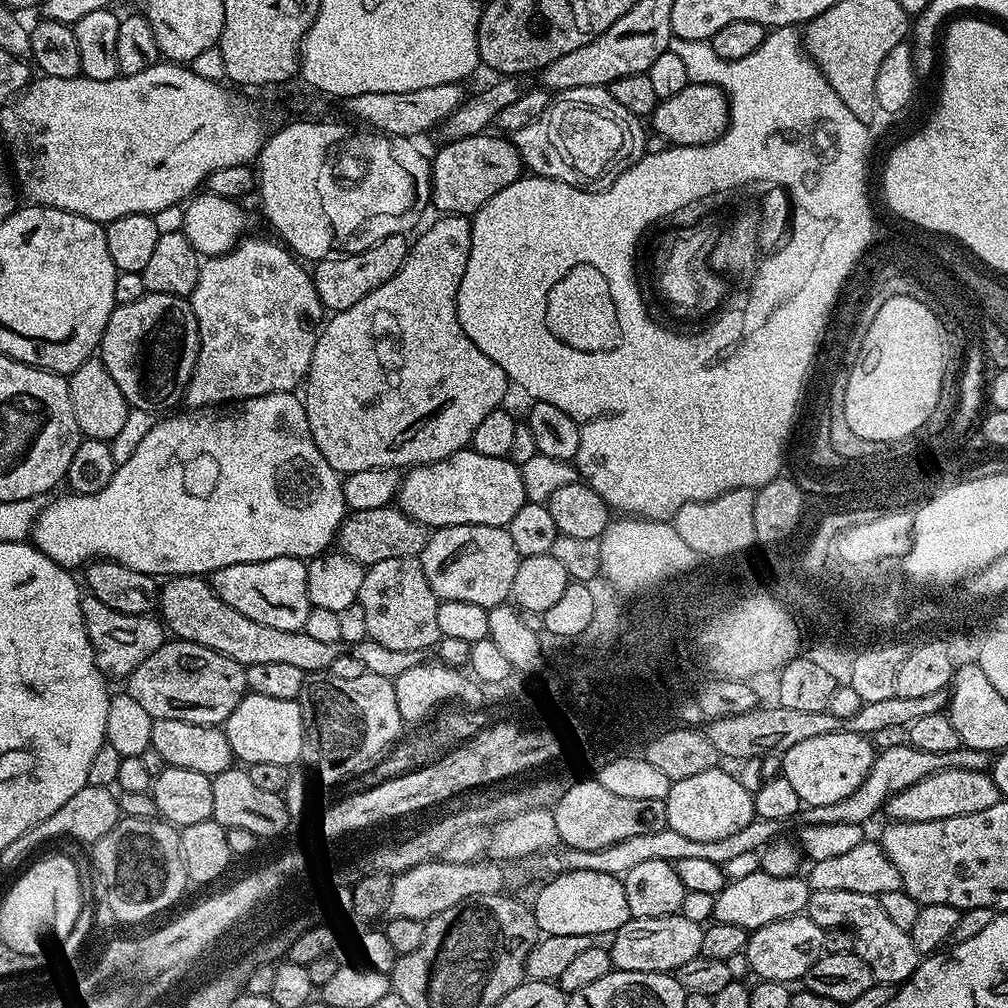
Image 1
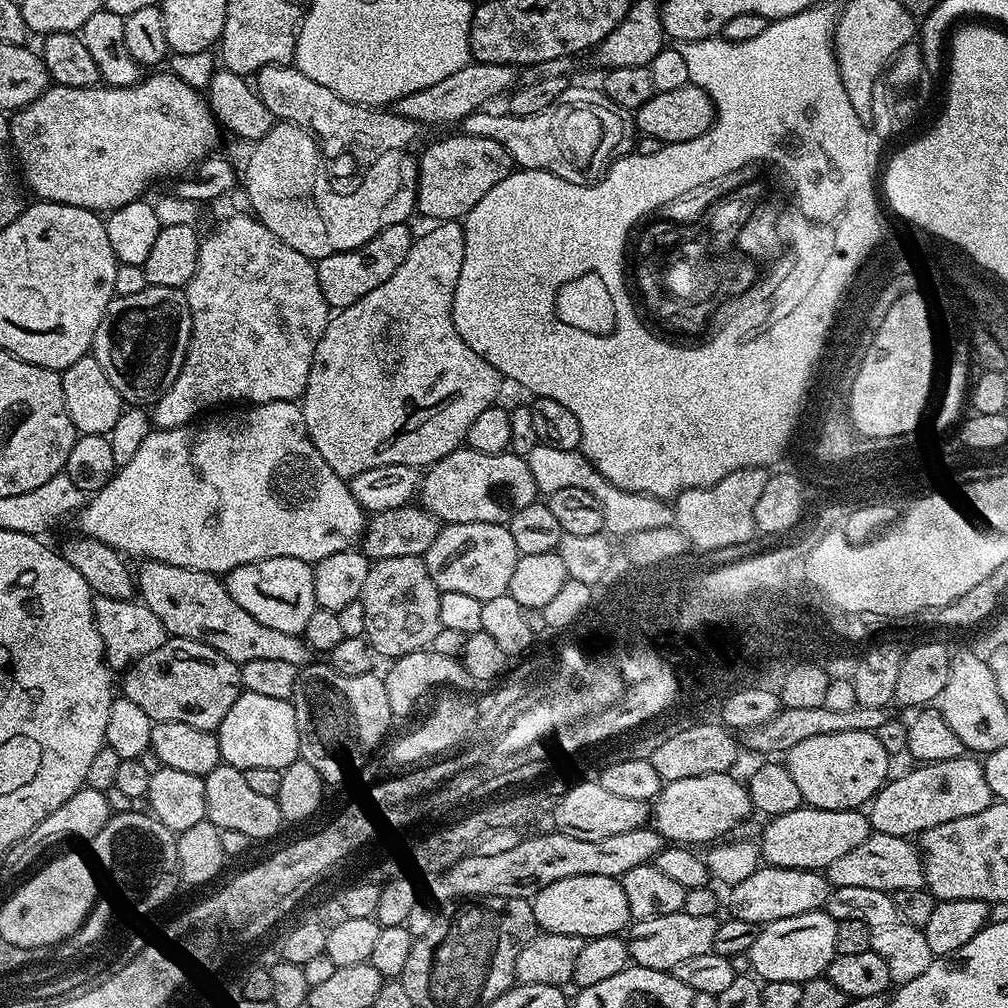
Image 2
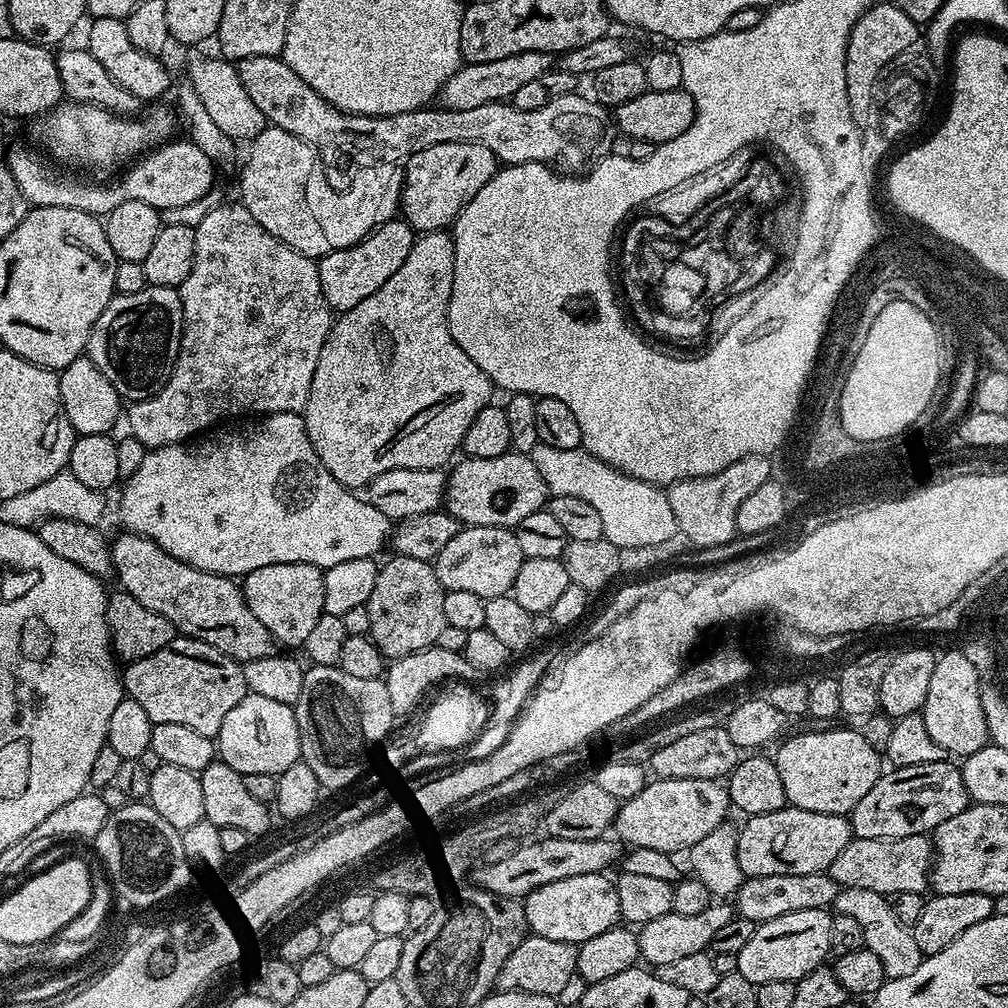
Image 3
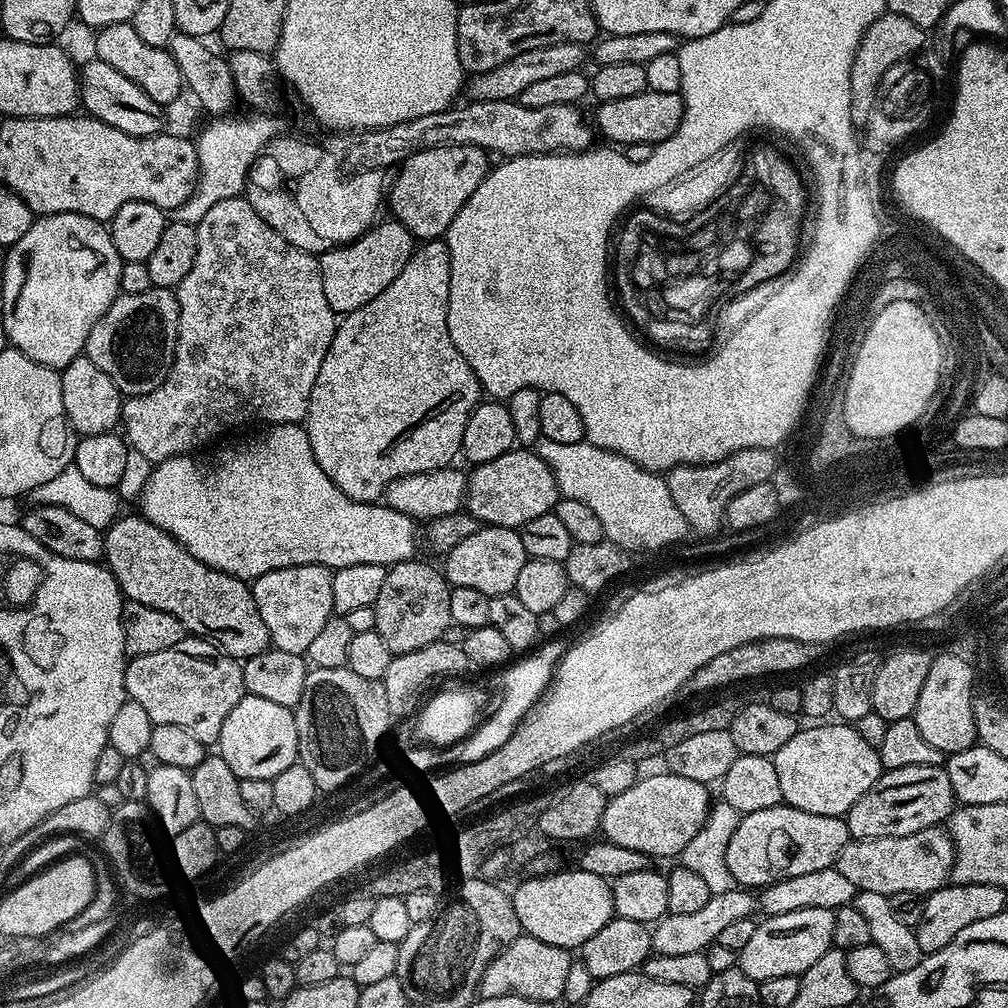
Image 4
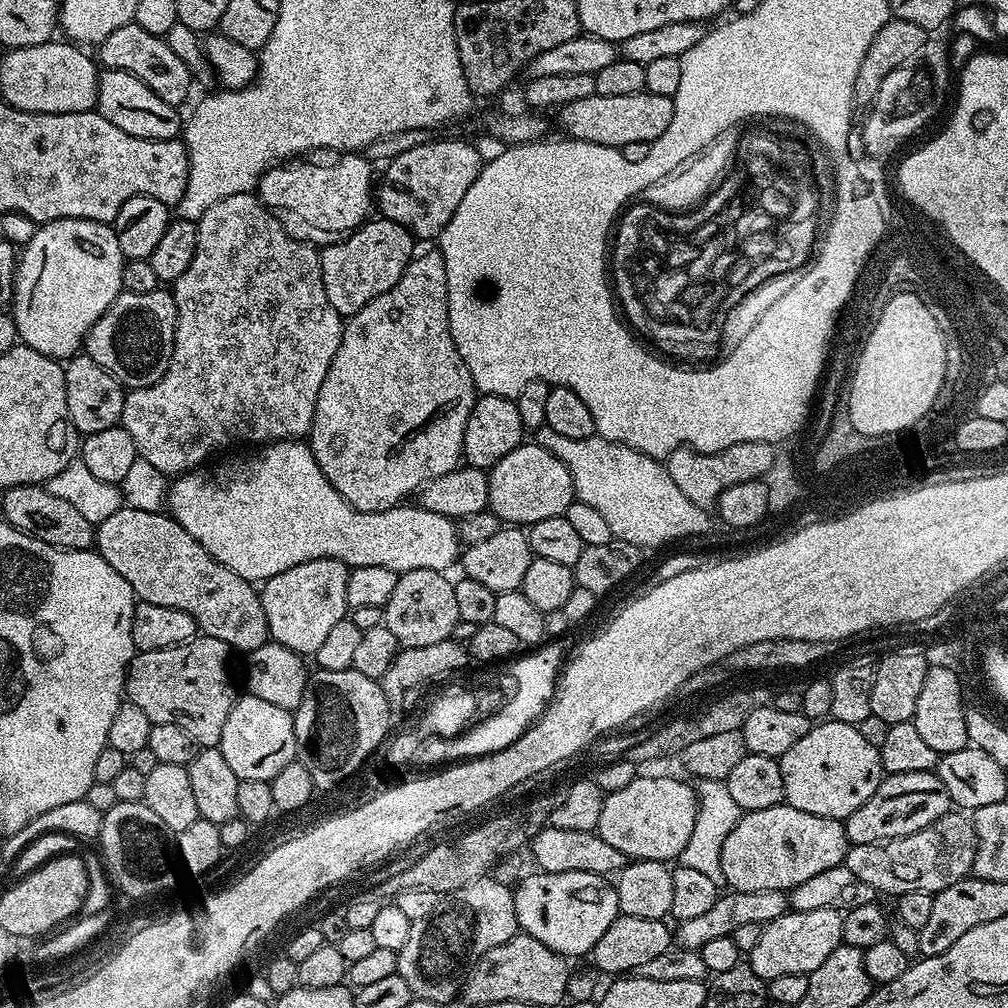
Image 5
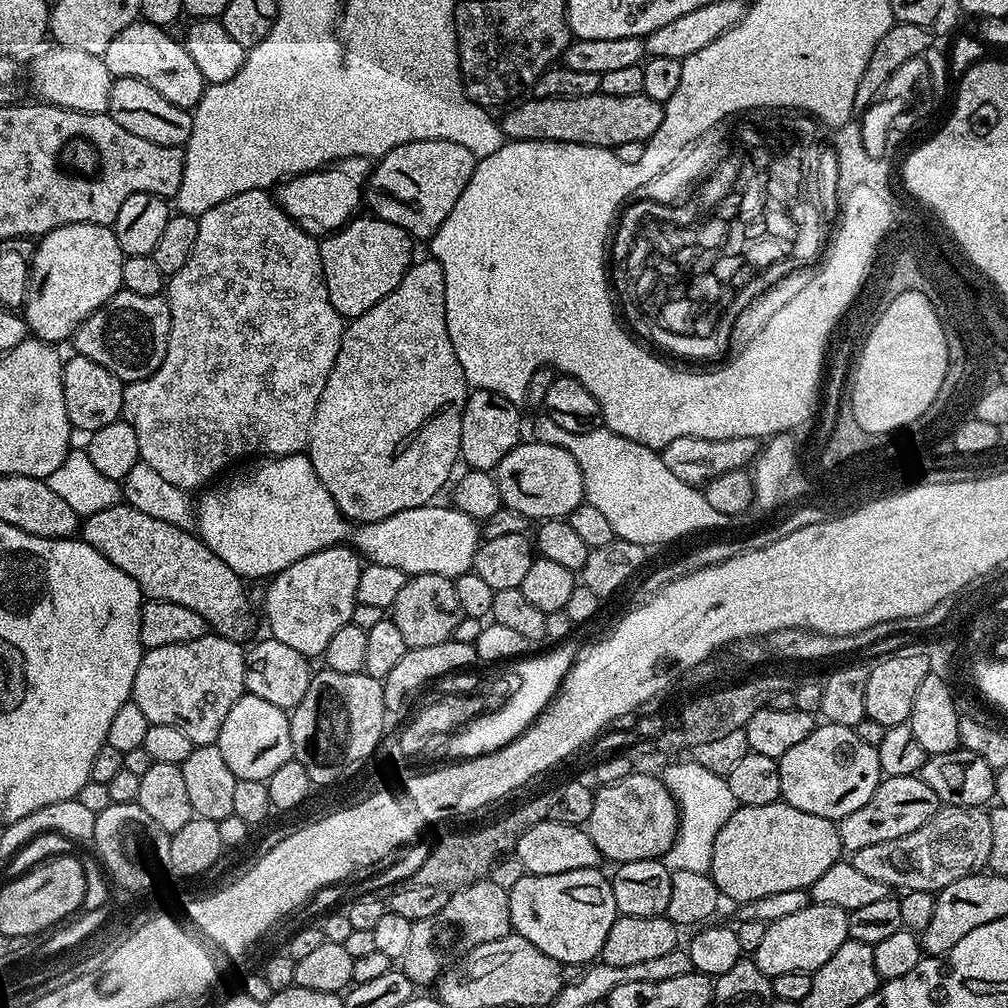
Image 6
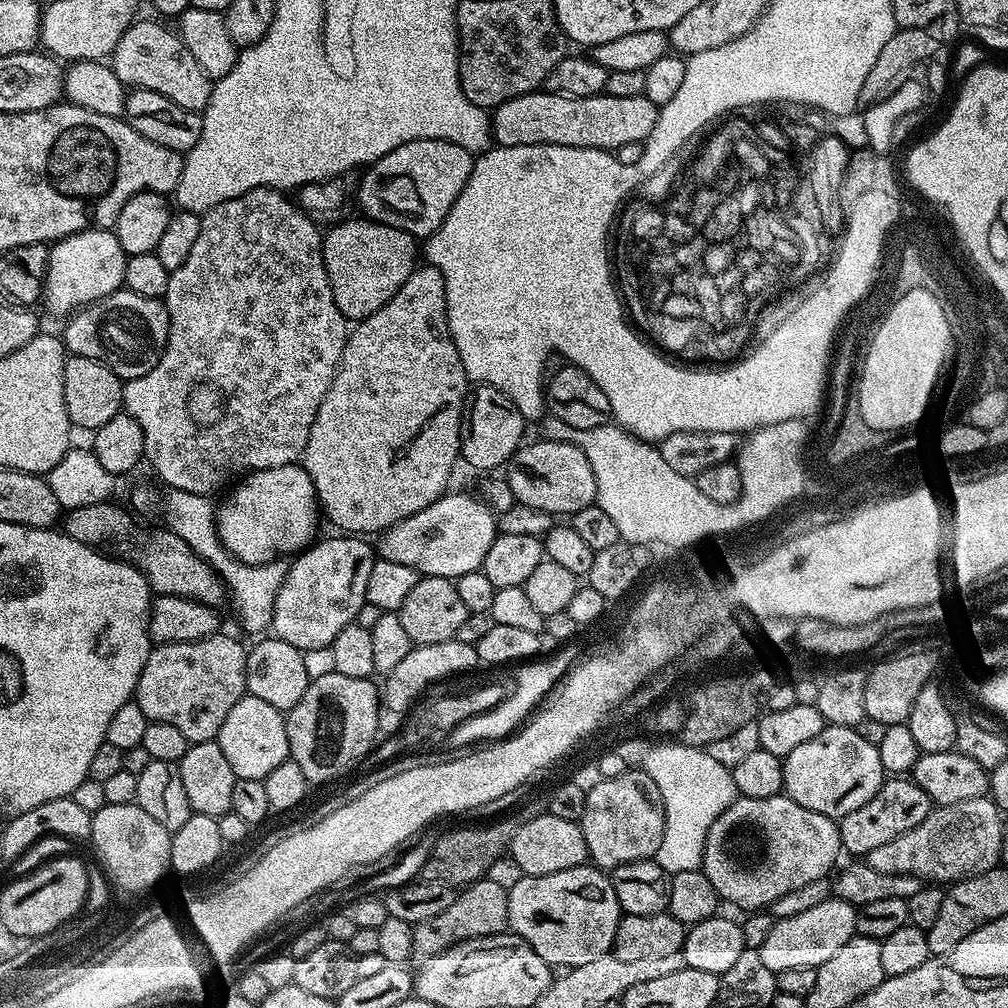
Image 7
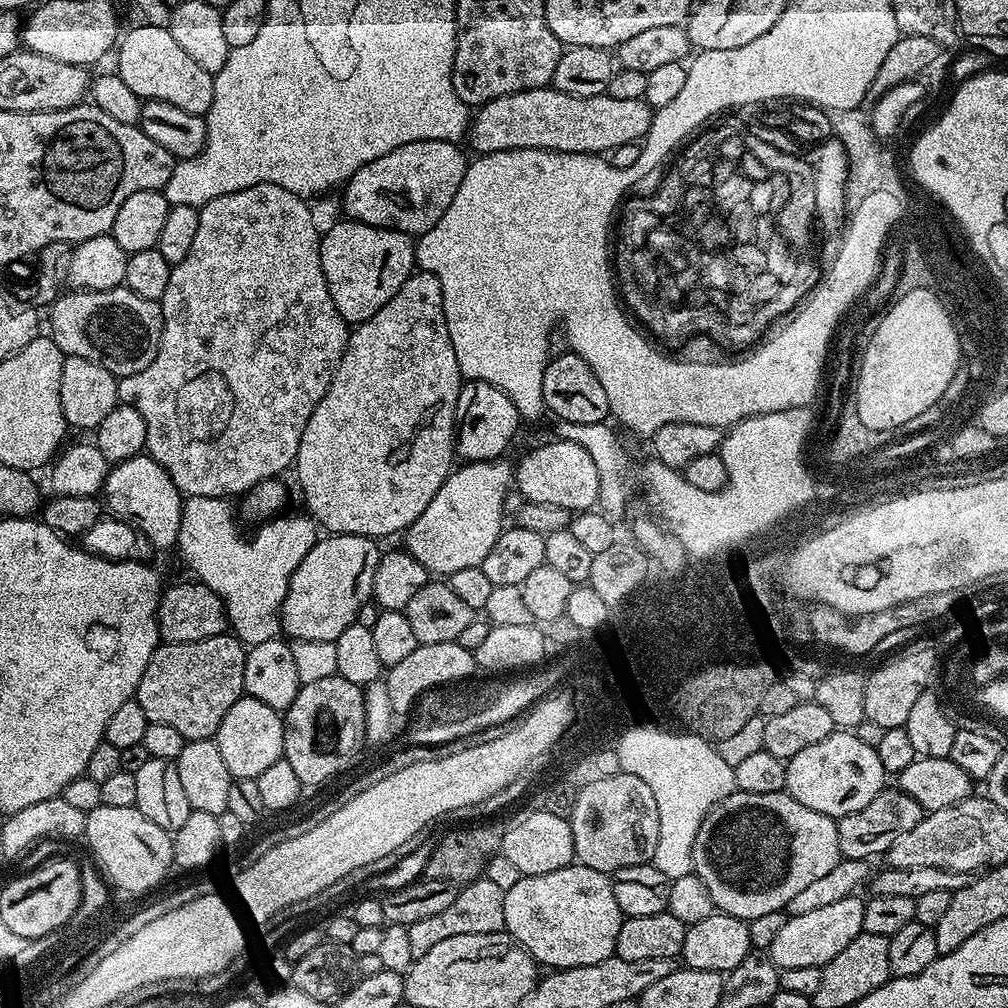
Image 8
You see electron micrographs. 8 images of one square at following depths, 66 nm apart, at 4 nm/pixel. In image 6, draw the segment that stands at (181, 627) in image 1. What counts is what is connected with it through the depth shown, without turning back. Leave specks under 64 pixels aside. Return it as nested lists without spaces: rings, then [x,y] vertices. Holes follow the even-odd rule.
[[[121,502],[110,506],[110,510],[83,517],[82,539],[114,562],[118,570],[126,570],[147,599],[174,602],[195,610],[215,635],[237,642],[253,639],[256,616],[244,590],[245,581],[189,529],[162,522],[162,518],[150,518],[150,514],[142,514],[142,510]]]

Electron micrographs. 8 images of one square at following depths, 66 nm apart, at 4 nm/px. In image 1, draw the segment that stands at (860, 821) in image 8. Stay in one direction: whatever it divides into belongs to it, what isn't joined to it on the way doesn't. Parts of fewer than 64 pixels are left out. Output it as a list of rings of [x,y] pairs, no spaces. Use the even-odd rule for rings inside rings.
[[[944,768],[887,799],[889,821],[934,822],[938,818],[958,818],[986,810],[1002,799],[998,786],[987,771]]]

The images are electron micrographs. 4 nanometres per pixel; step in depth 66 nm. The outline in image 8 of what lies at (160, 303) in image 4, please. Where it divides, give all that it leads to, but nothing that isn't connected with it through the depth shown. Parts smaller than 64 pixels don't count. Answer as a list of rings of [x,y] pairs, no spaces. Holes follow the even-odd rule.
[[[127,286],[94,292],[68,290],[50,305],[52,311],[52,341],[65,356],[86,358],[86,362],[101,364],[119,378],[138,374],[154,362],[162,338],[162,310],[159,303],[139,297]]]

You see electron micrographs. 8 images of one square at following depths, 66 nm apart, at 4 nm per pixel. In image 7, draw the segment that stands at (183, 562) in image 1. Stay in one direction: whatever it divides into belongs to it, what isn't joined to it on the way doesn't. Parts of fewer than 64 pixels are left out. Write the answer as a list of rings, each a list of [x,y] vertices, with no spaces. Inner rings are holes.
[[[299,463],[249,472],[236,486],[216,508],[218,538],[235,560],[241,560],[244,564],[265,564],[288,554],[284,552],[299,553],[317,539],[318,505],[314,482],[310,482],[310,474]],[[451,492],[383,533],[379,537],[379,559],[402,562],[402,566],[410,566],[420,576],[441,576],[451,581],[462,574],[481,571],[486,550],[490,550],[498,535],[496,516],[483,499]]]

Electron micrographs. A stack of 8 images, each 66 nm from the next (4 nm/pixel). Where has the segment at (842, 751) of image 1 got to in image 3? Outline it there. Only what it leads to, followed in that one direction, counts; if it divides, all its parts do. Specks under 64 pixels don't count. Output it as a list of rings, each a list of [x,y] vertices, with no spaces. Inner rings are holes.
[[[828,728],[825,732],[800,732],[797,736],[792,736],[780,749],[774,753],[776,769],[778,775],[782,778],[782,786],[786,790],[786,798],[788,804],[793,808],[801,808],[802,810],[814,810],[822,814],[838,814],[839,816],[851,813],[852,807],[868,793],[870,786],[874,786],[874,782],[878,782],[878,778],[882,775],[882,767],[880,768],[880,760],[882,764],[881,753],[876,752],[874,747],[870,746],[869,742],[863,738],[862,734],[855,728]]]

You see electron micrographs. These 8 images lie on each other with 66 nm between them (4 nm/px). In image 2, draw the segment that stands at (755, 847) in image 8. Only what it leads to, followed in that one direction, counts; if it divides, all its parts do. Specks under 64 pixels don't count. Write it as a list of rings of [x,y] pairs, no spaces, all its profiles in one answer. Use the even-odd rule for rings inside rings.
[[[801,806],[790,814],[771,817],[760,836],[760,852],[763,863],[774,868],[811,868],[827,870],[830,862],[842,858],[842,854],[862,846],[870,834],[868,818],[863,811],[822,810]]]

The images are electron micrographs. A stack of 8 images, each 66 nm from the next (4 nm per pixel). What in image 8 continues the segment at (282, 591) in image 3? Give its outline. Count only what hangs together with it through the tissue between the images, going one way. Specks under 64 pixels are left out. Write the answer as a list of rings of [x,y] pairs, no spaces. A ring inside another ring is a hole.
[[[328,534],[317,539],[315,546],[294,570],[280,611],[280,627],[293,641],[335,642],[346,626],[356,623],[358,610],[372,600],[374,570],[382,555],[371,536]],[[325,539],[325,540],[324,540]]]

